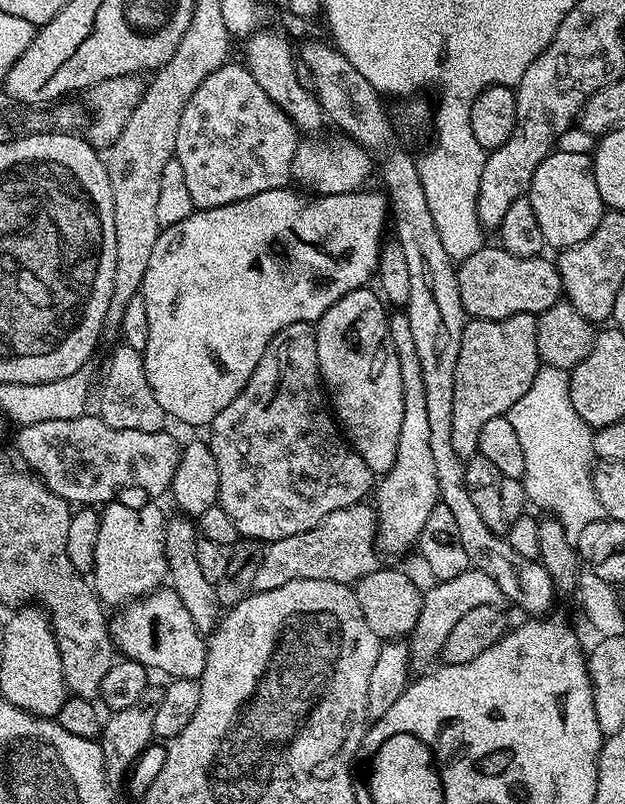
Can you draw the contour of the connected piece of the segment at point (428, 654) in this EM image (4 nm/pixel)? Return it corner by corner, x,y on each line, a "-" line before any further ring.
471,566
462,574
458,574
458,578
441,580
433,585
429,592
427,589
423,593
424,601
422,610
418,614
418,622
406,640
408,662
411,671
416,674
429,671
437,663
440,651
444,649
446,638
450,630
454,630
458,618
466,618
467,612
476,609
477,606
500,606
505,603
502,590
498,590
498,582
494,582
490,574

